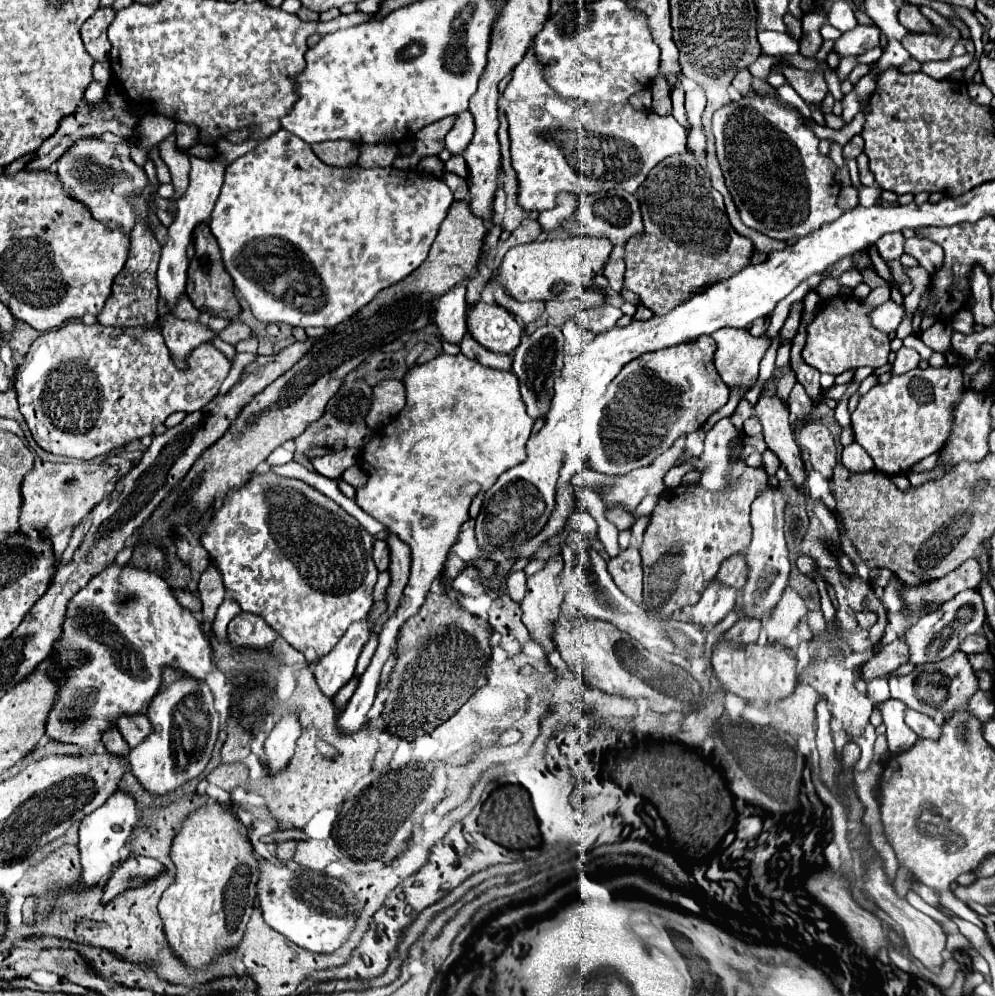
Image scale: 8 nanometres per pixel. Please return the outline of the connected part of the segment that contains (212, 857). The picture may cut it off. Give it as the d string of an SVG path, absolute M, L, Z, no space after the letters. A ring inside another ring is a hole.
M206 803L196 811L192 811L172 839L170 859L176 867L176 875L174 883L162 893L158 911L160 917L164 919L166 939L172 945L172 949L188 965L200 969L206 963L210 963L218 953L224 953L240 943L256 899L256 883L260 879L258 859L254 857L252 843L242 833L242 821L234 813L234 807L228 803L212 803L212 805Z

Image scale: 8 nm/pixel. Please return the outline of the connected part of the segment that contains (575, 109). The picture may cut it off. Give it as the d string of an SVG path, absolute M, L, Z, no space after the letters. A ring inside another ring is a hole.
M528 49L528 55L514 67L512 81L508 83L506 91L506 117L510 123L510 143L512 143L512 167L518 173L520 189L518 189L518 203L526 211L544 211L556 205L556 193L572 191L576 195L596 193L596 191L610 191L622 189L634 193L638 185L646 179L650 169L654 169L660 161L672 155L684 155L686 149L686 129L672 117L660 117L654 111L636 111L630 105L620 107L620 111L606 111L594 113L590 105L580 101L564 101L560 99L544 81L540 65Z

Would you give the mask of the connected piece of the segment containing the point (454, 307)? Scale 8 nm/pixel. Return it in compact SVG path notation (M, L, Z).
M466 281L454 285L436 303L436 325L442 337L450 343L460 343L466 333Z

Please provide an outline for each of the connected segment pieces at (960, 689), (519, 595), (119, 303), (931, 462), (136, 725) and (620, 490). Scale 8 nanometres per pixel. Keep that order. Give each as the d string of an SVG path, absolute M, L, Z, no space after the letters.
M956 651L946 661L930 663L926 667L916 667L910 675L888 675L890 683L890 695L894 699L900 699L906 703L906 707L916 709L920 713L926 713L938 721L948 719L948 715L954 715L960 705L968 705L968 699L976 693L976 675L972 675L972 667L968 663L968 657L962 651Z
M516 571L514 575L508 577L508 595L512 601L522 603L526 595L526 573L524 571Z
M138 219L130 231L130 257L124 265L124 271L116 277L112 297L104 305L104 313L98 315L98 323L106 327L152 327L158 321L158 271L160 245L146 225L144 219Z
M936 452L930 456L922 459L918 463L914 464L910 468L910 471L912 471L912 472L930 471L930 470L934 469L934 467L936 466L938 459L939 459L939 452Z
M144 713L120 715L120 719L116 719L116 725L130 747L136 747L136 743L140 743L150 731L150 723Z
M680 437L668 451L664 451L664 455L660 455L656 461L652 461L648 467L642 467L642 469L636 469L628 475L604 475L604 473L598 473L598 471L592 471L592 469L586 469L582 473L578 473L574 479L572 479L573 487L589 486L600 495L602 503L606 505L606 509L614 509L616 505L622 505L624 509L628 511L634 511L638 507L638 503L642 501L642 497L646 495L658 495L662 493L666 487L662 483L662 477L664 473L676 465L676 461L684 455L686 451L686 437Z

